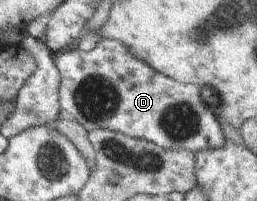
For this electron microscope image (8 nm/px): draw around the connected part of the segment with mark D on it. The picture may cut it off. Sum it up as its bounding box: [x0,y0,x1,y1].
[54,38,225,154]

